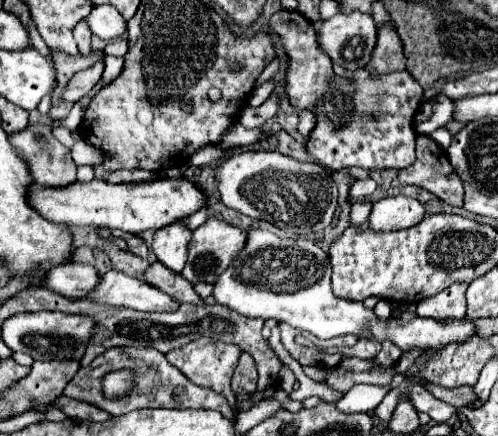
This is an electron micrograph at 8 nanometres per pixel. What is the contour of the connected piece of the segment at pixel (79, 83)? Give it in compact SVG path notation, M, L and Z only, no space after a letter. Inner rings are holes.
M98 62L96 66L78 72L76 76L72 76L72 80L68 80L68 86L66 86L66 92L62 94L62 98L66 102L78 102L84 94L88 94L94 88L94 84L100 80L102 72L104 72L104 62Z

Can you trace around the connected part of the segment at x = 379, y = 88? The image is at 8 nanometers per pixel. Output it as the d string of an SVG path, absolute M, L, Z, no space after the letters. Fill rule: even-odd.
M366 68L354 72L352 84L356 86L356 92L350 100L350 106L356 110L354 122L342 130L334 130L332 122L320 118L310 134L310 142L308 142L310 156L332 170L350 168L350 166L360 166L363 169L400 170L410 166L412 160L416 160L414 154L416 132L412 130L412 116L422 102L420 84L416 84L416 80L406 70L384 76L372 76ZM368 112L380 112L378 120Z

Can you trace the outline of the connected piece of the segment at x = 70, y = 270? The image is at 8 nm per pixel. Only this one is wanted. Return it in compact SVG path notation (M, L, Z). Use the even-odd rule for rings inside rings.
M64 264L58 268L52 268L46 278L46 286L62 296L68 298L84 298L96 284L100 282L100 274L94 266L84 266L84 264Z

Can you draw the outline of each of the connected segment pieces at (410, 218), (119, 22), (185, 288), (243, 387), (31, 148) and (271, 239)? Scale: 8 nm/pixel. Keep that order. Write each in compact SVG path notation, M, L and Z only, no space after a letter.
M400 194L374 202L368 224L372 230L400 230L416 226L424 216L426 210L416 198Z
M94 6L94 10L86 20L92 34L100 36L102 40L120 38L126 32L124 16L120 16L120 12L112 6Z
M152 262L148 266L148 270L144 272L144 280L150 286L156 286L158 290L166 292L170 298L174 298L178 302L192 302L192 304L198 304L198 306L204 304L200 300L200 296L196 296L192 284L188 280L184 280L182 274L174 274L166 266L162 266L160 262Z
M246 352L240 354L240 362L238 368L232 376L232 392L234 394L254 394L256 390L256 380L258 380L258 372L256 372L256 364L252 360L252 356L248 356Z
M28 126L22 132L10 134L10 142L12 146L16 146L18 150L24 152L24 156L28 158L28 166L30 172L34 176L34 180L40 186L48 186L48 188L62 188L68 184L76 182L76 164L70 158L70 150L66 146L62 146L54 136L52 136L52 128L50 126Z
M250 230L244 248L236 254L236 260L214 282L212 292L216 304L228 306L242 316L250 318L274 318L294 328L306 330L316 338L334 338L348 332L360 336L374 336L376 340L392 340L402 352L412 348L430 350L438 344L464 342L474 336L472 320L448 320L436 322L426 318L414 318L410 322L398 322L394 318L382 320L374 316L374 310L362 302L340 300L330 288L330 258L312 240L286 240L266 230Z

